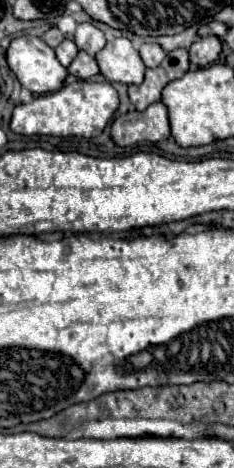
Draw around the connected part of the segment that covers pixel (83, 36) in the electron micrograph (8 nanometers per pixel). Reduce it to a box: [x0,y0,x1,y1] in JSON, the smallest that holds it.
[75,23,105,53]

